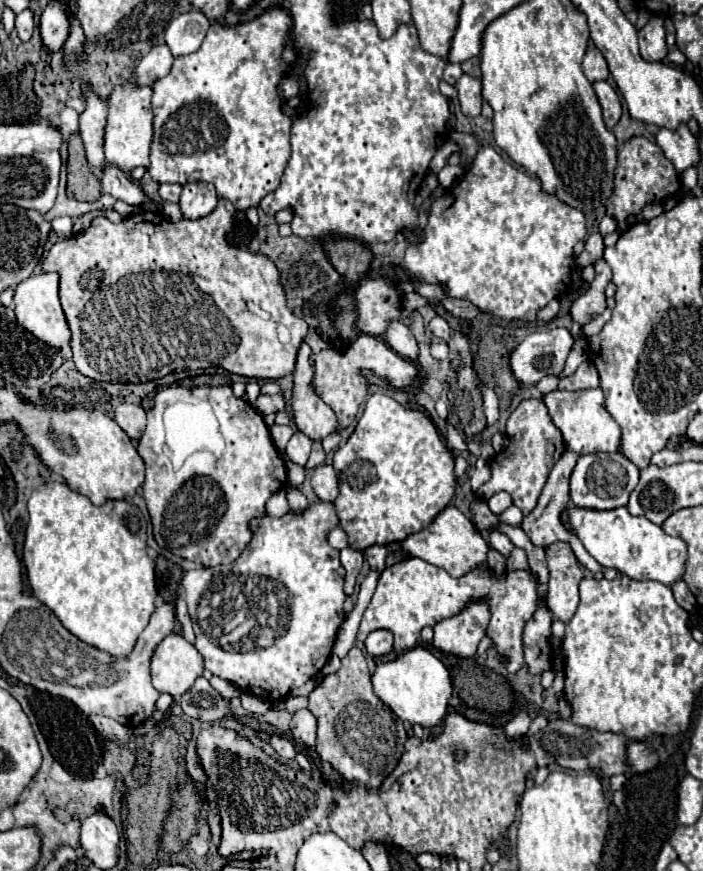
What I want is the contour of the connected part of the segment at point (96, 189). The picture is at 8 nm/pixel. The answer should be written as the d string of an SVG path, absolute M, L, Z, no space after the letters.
M72 133L68 139L68 197L78 201L98 201L100 199L100 181L88 167L84 145L78 133Z

